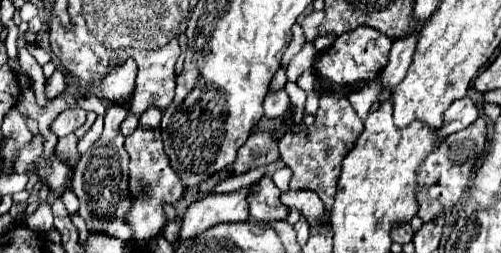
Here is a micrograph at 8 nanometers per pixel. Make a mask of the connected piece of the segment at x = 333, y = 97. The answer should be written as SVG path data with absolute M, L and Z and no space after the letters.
M324 94L320 96L320 108L314 116L314 124L302 132L288 132L284 140L280 140L282 160L294 170L290 180L290 188L308 188L320 194L326 210L332 208L332 200L336 196L336 184L340 178L340 164L344 156L354 148L360 132L364 130L362 120L350 106L348 98L342 94Z

